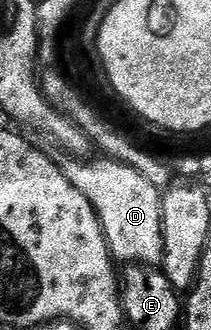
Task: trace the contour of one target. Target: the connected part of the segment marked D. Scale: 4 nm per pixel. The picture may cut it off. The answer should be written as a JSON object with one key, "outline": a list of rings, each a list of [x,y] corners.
{"outline":[[[68,158],[65,159],[66,162],[63,161],[62,167],[66,178],[75,188],[82,190],[82,194],[86,194],[86,198],[94,206],[113,261],[124,266],[159,265],[164,253],[161,232],[161,189],[154,182],[150,182],[150,178],[146,178],[121,160],[96,159]]]}

